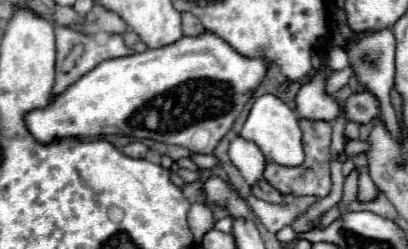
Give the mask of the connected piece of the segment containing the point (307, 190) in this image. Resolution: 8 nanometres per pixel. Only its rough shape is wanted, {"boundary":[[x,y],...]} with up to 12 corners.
{"boundary":[[299,120],[305,162],[267,162],[263,178],[281,194],[327,196],[331,124]]}

